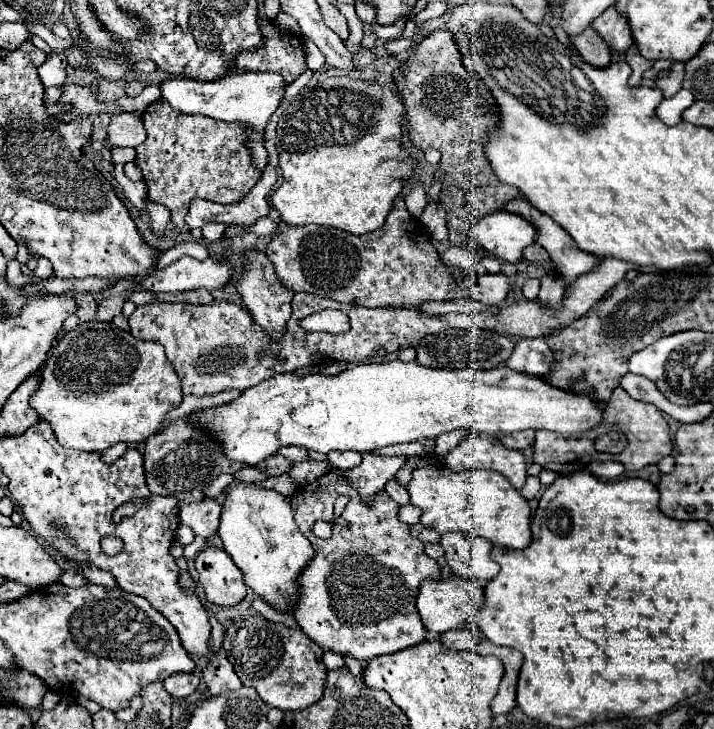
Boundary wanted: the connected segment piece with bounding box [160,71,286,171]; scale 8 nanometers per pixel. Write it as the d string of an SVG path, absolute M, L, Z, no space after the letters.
M258 71L234 73L212 83L198 83L198 81L184 79L184 77L174 77L174 79L160 83L162 97L176 111L202 113L220 121L242 121L248 129L246 133L248 133L248 147L252 151L252 161L262 171L268 161L268 153L264 149L264 139L262 139L264 127L270 115L278 109L280 99L284 97L284 89L286 89L286 83L278 73L258 73Z

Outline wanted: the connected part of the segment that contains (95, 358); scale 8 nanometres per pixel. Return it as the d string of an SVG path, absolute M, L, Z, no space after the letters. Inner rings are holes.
M104 321L80 323L60 337L42 365L40 377L40 385L32 393L30 405L40 419L50 423L56 441L66 449L104 451L118 441L142 443L146 437L160 431L166 413L182 401L180 379L168 363L160 343L136 339L130 333L120 331L114 323Z

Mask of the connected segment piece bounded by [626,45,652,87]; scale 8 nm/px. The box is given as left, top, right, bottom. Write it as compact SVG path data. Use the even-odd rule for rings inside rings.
M632 45L628 51L626 51L626 63L632 67L632 75L630 75L630 85L632 87L638 87L640 81L642 81L642 75L644 71L648 71L652 67L652 61L644 59L638 51L636 45Z

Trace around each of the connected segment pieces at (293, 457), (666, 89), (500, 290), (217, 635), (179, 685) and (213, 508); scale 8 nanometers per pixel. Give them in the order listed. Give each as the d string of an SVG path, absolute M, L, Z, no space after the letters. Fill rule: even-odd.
M286 447L280 449L280 453L290 461L308 461L308 451L304 447Z
M674 63L666 77L656 77L656 87L664 93L664 97L672 97L682 87L684 77L684 63Z
M482 275L477 283L472 287L470 298L482 303L482 305L490 305L496 307L498 303L502 303L506 299L510 291L510 283L506 275Z
M210 617L212 623L212 651L218 651L222 647L222 639L224 639L224 629L222 625L216 621L216 617Z
M178 673L178 675L170 675L168 679L164 679L164 687L174 699L184 699L192 695L198 689L198 683L200 679L194 673Z
M210 497L180 507L180 523L188 525L200 537L212 537L218 531L222 505Z

